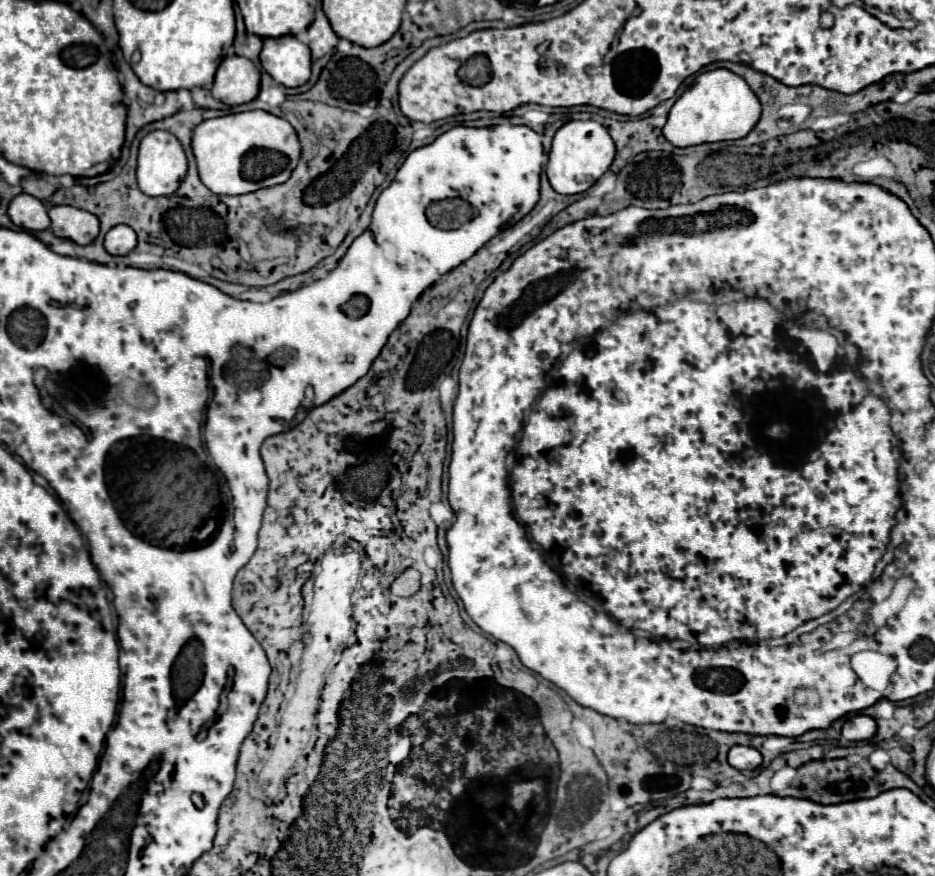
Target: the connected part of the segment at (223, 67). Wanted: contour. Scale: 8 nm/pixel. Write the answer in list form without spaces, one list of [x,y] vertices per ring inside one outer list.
[[[229,55],[221,61],[211,95],[227,105],[241,105],[259,93],[259,69],[245,57]]]

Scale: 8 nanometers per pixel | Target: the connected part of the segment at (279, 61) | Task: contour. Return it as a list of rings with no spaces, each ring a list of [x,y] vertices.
[[[293,35],[265,39],[261,65],[277,83],[299,87],[311,77],[311,51]]]

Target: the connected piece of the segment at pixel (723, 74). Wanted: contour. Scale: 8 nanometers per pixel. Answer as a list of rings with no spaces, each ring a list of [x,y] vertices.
[[[713,69],[701,73],[697,81],[675,101],[675,105],[669,111],[667,125],[663,127],[663,135],[675,147],[743,139],[757,125],[759,117],[761,117],[759,99],[749,89],[745,79],[729,69]]]

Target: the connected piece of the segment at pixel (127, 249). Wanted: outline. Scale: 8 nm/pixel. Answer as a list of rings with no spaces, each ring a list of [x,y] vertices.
[[[117,225],[105,235],[105,249],[111,255],[129,255],[135,245],[137,237],[129,225]]]

